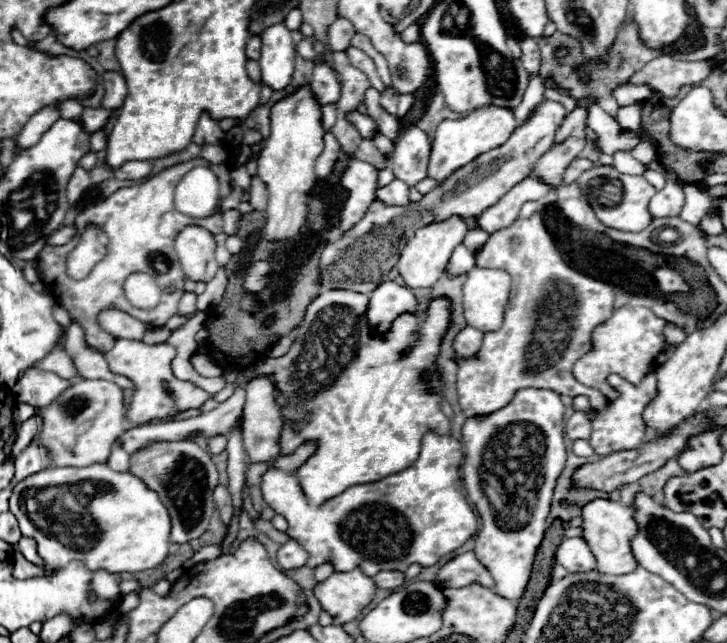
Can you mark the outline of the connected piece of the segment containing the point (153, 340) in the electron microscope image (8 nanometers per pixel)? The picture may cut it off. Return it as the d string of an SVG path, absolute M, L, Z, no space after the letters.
M160 326L160 328L148 328L142 336L142 342L146 344L162 344L166 338L170 336L170 330L166 326Z

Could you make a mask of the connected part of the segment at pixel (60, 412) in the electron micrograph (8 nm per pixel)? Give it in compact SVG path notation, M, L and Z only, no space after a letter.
M78 380L66 388L52 404L36 408L42 418L42 430L34 442L48 450L52 466L90 466L94 462L108 462L108 456L124 432L124 396L122 388L108 380Z

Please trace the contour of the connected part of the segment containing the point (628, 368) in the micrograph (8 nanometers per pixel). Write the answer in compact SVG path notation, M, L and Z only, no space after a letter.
M622 306L612 314L612 320L606 320L596 328L594 336L594 348L588 352L588 356L582 356L574 366L574 376L596 390L600 390L606 398L612 396L612 388L608 388L606 378L610 374L624 376L624 380L638 384L644 378L644 372L650 372L654 368L656 354L666 348L664 340L664 328L666 320L658 318L650 308L646 306Z

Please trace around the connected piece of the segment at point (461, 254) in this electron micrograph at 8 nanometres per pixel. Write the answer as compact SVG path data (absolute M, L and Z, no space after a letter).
M462 244L454 248L450 260L448 260L448 266L446 266L446 272L448 272L448 278L456 278L456 276L462 276L466 272L470 272L472 268L476 266L474 262L474 254L468 252Z

